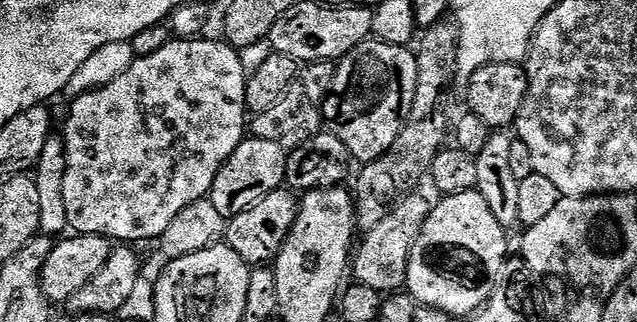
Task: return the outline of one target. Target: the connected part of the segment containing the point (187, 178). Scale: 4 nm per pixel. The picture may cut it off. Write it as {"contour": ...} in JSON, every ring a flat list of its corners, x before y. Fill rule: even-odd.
{"contour":[[198,36,195,38,179,38,169,40,166,46,137,58,122,74,117,74,106,86,98,90,89,90,81,94,69,106,69,115,65,118,66,171,63,172,63,204,67,204,67,220,70,227,78,235,98,234,117,244,137,244,133,242,149,242,160,239,167,228,171,228,171,220,183,212,191,204,202,201,208,195,211,184,223,168,223,164,235,152,235,148,247,137,247,109,245,104,245,85,247,71,241,63,241,56,236,46,230,46,224,40,216,42,213,38]]}

